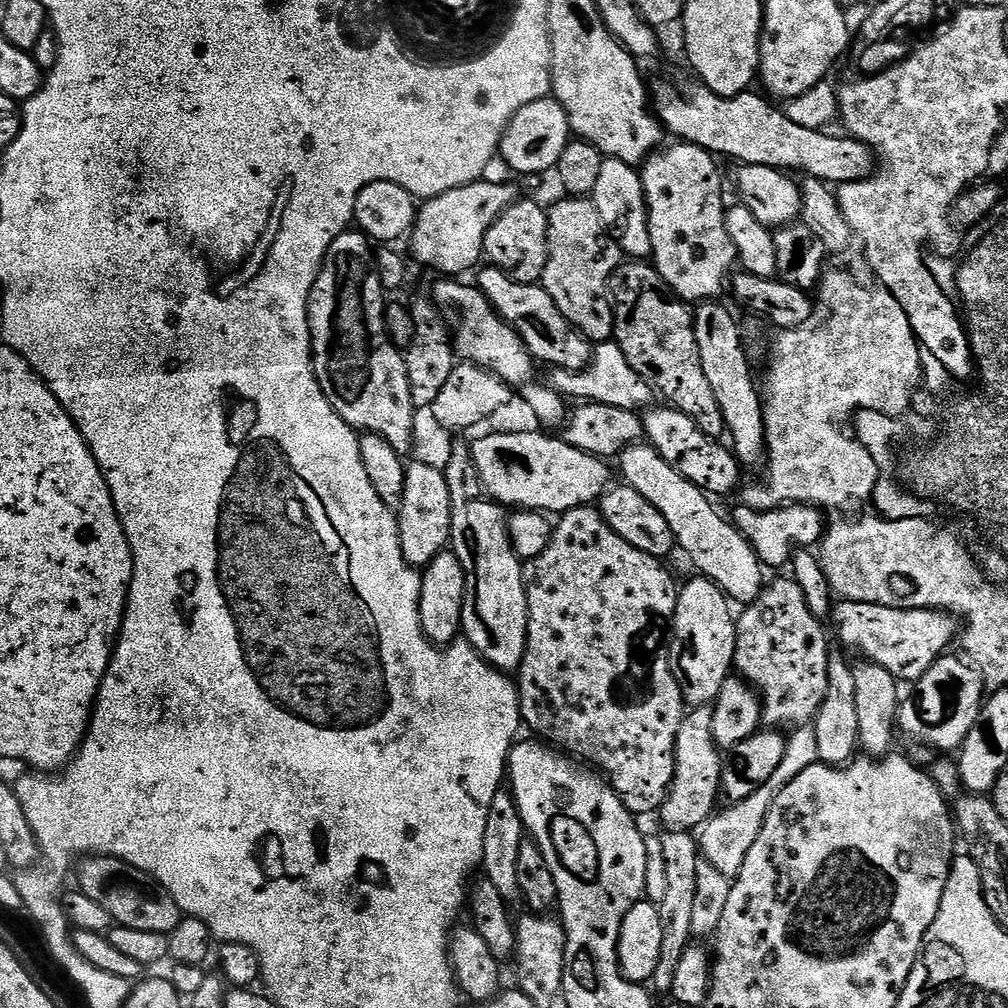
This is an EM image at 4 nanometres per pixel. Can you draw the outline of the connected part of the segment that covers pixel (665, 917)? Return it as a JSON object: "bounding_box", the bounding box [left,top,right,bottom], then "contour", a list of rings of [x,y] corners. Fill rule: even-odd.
{"bounding_box":[654,830,702,990],"contour":[[[668,830],[661,835],[661,840],[665,858],[665,897],[658,903],[658,907],[660,921],[664,927],[664,945],[658,958],[654,984],[668,990],[671,989],[678,964],[682,962],[682,954],[686,954],[694,940],[691,926],[694,923],[694,898],[698,893],[698,866],[702,861],[702,853],[701,845],[691,831]]]}

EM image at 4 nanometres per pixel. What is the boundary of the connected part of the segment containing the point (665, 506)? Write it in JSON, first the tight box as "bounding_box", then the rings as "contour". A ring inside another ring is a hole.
{"bounding_box":[618,442,765,606],"contour":[[[648,442],[632,445],[618,457],[620,472],[624,475],[623,483],[629,488],[638,490],[666,522],[670,522],[670,530],[674,530],[677,545],[692,559],[701,577],[714,581],[724,591],[724,595],[731,598],[737,605],[747,606],[758,599],[765,583],[765,569],[756,552],[748,544],[748,539],[736,529],[736,525],[724,520],[716,513],[706,493],[683,477],[666,460],[660,456],[658,449]]]}

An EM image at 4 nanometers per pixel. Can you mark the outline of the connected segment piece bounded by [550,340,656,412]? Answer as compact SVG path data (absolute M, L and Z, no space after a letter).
M614 340L597 343L593 349L592 363L582 371L571 372L565 368L552 368L550 374L551 387L569 401L577 399L576 401L580 402L618 406L619 409L639 412L649 409L655 403L655 389L630 366L620 345Z

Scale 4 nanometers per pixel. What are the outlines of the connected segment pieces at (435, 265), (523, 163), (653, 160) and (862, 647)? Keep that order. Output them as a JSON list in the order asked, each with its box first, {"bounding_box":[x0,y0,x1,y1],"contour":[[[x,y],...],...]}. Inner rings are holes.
[{"bounding_box":[410,178,518,278],"contour":[[[481,178],[473,184],[446,190],[419,205],[416,225],[410,233],[412,252],[418,263],[448,278],[459,277],[459,272],[468,272],[481,263],[484,239],[490,226],[494,226],[496,219],[518,199],[514,185],[495,184],[488,179]]]},{"bounding_box":[499,98,570,176],"contour":[[[545,98],[538,102],[530,102],[530,106],[522,106],[518,114],[509,122],[508,129],[500,139],[499,159],[504,159],[516,172],[524,176],[532,176],[535,172],[549,172],[555,169],[562,158],[566,146],[570,142],[568,115],[554,98]]]},{"bounding_box":[642,142,738,302],"contour":[[[676,142],[673,148],[661,147],[642,165],[652,243],[650,260],[660,277],[685,302],[722,297],[738,264],[736,247],[727,230],[724,180],[716,163],[717,157],[705,148]]]},{"bounding_box":[834,600,958,682],"contour":[[[861,600],[837,603],[834,620],[840,623],[839,643],[845,649],[861,652],[865,661],[890,670],[890,674],[900,682],[920,680],[936,660],[951,649],[948,647],[956,636],[958,625],[953,613],[935,608],[891,608]]]}]

